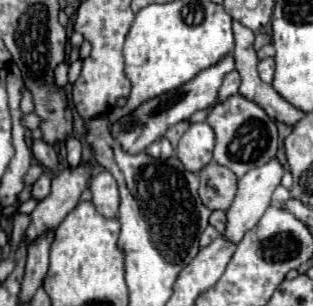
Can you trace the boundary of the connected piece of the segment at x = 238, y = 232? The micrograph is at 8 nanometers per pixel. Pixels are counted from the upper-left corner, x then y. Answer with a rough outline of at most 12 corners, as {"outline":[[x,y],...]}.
{"outline":[[273,158],[239,178],[227,210],[225,240],[239,244],[259,222],[279,186]]}

